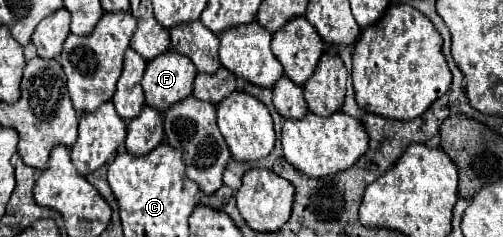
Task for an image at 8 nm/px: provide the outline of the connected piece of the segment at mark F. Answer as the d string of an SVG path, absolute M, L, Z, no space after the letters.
M174 50L164 52L148 62L142 78L146 106L158 112L168 110L172 104L188 98L194 88L196 68L188 56L180 56Z

